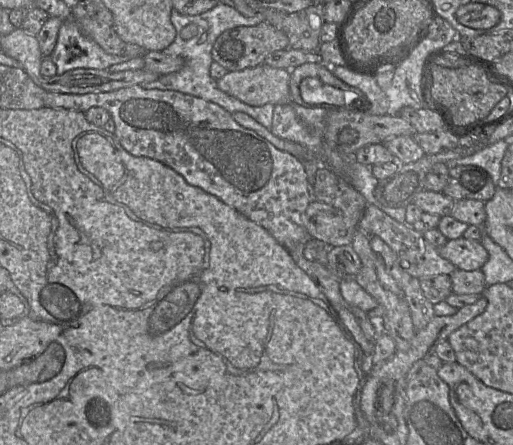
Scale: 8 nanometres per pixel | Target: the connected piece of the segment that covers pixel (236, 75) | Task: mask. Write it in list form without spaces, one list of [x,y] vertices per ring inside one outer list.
[[[266,64],[228,71],[217,81],[218,88],[254,107],[283,105],[290,101],[290,71]]]

